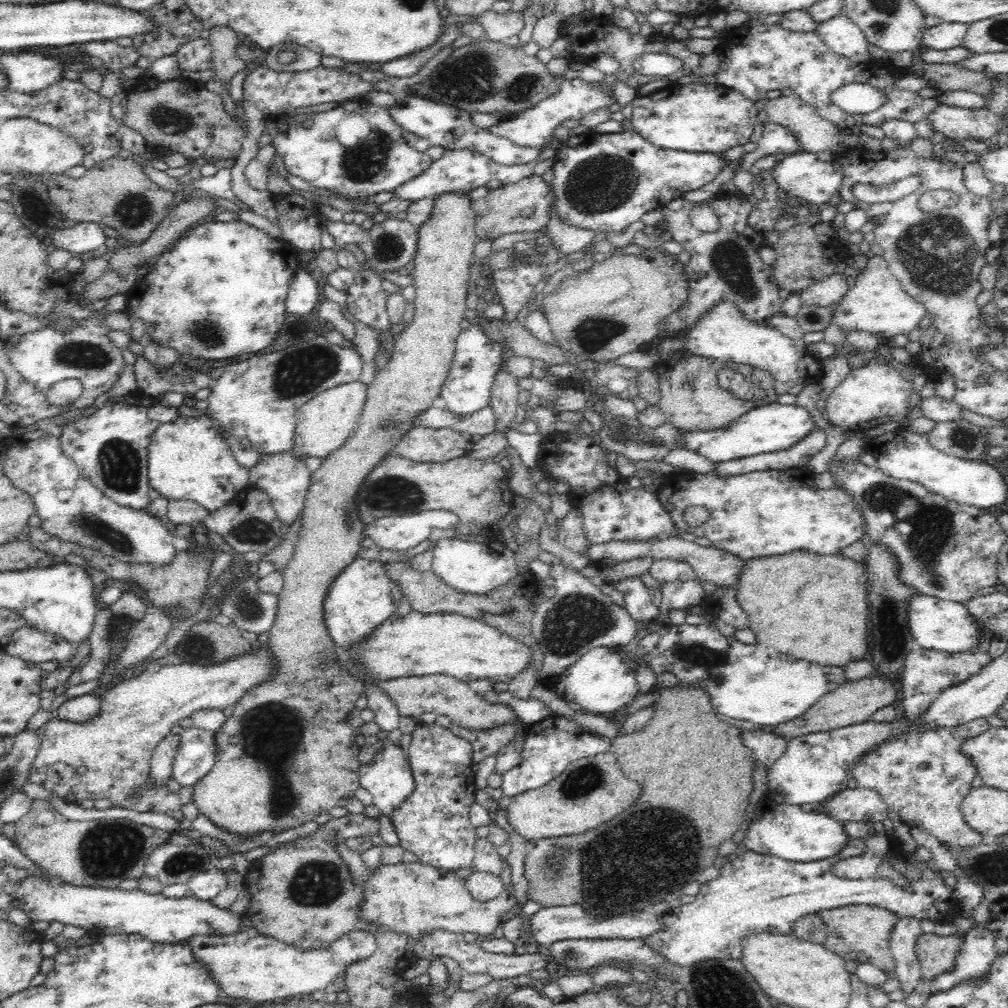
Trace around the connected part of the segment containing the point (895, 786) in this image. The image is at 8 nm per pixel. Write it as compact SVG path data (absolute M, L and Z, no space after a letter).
M976 718L950 728L928 729L916 725L861 757L851 766L850 777L857 780L857 787L878 792L889 810L898 814L909 827L924 828L947 848L975 846L986 837L965 823L960 805L973 788L976 763L960 753L960 746L989 728L986 718Z

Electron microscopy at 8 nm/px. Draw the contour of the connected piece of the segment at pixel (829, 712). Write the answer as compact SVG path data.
M876 674L860 680L846 681L838 688L832 689L822 698L819 698L818 702L812 704L812 708L808 708L802 716L766 729L780 735L780 737L789 739L812 732L824 732L829 729L844 728L848 725L863 723L868 721L877 710L888 706L888 704L893 704L896 700L898 692L892 681L893 679L880 677Z

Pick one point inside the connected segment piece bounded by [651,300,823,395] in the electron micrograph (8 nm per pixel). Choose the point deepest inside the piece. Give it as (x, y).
(722, 334)

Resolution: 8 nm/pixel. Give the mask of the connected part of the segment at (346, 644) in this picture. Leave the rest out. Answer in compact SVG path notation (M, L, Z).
M357 558L333 581L324 603L324 622L338 648L354 649L366 640L384 620L395 616L398 605L391 598L394 586L385 564L376 560Z

